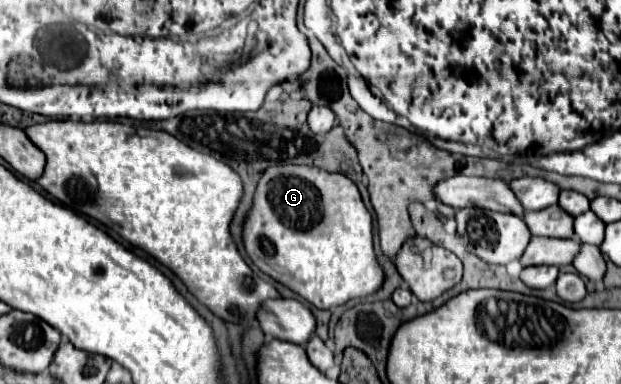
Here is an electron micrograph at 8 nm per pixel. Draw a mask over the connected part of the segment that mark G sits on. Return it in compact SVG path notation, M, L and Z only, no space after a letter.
M305 165L269 167L255 191L253 209L243 229L245 251L251 261L269 277L283 283L299 297L317 309L345 305L351 299L361 299L377 293L383 287L385 273L377 261L373 247L373 219L361 201L357 185L341 173L327 173Z

